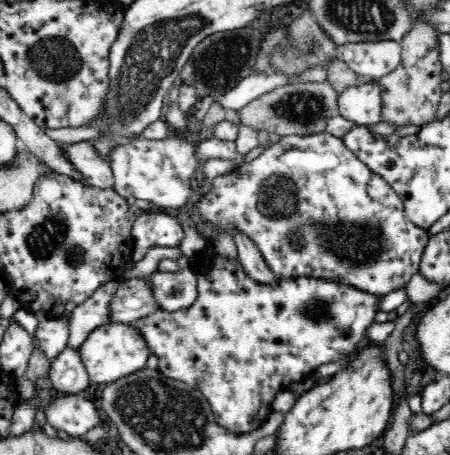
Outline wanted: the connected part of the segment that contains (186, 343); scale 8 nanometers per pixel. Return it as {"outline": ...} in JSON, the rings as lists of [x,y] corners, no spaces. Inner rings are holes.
{"outline":[[[208,243],[204,252],[198,251],[188,259],[194,260],[186,262],[186,267],[190,267],[194,271],[194,275],[198,278],[198,296],[196,296],[196,302],[188,308],[180,308],[174,312],[166,311],[161,307],[152,312],[150,316],[144,316],[136,322],[130,322],[130,325],[134,325],[134,328],[138,329],[138,332],[142,333],[148,347],[150,347],[151,354],[155,354],[159,358],[158,369],[164,376],[184,382],[190,386],[199,390],[210,403],[213,410],[216,422],[220,426],[228,429],[232,433],[236,434],[248,434],[251,430],[258,430],[269,417],[271,413],[270,404],[276,394],[282,394],[282,391],[290,391],[293,389],[297,382],[312,381],[315,382],[319,378],[318,367],[322,364],[328,364],[328,362],[336,362],[336,360],[349,359],[352,354],[356,354],[358,350],[364,348],[369,342],[365,338],[365,330],[372,324],[375,314],[380,311],[377,310],[378,301],[382,300],[382,297],[375,294],[368,294],[367,292],[354,289],[344,285],[342,283],[334,282],[332,279],[316,279],[310,278],[310,276],[297,277],[292,279],[278,279],[275,284],[272,285],[260,285],[254,281],[254,279],[248,278],[248,275],[244,272],[242,266],[240,266],[239,259],[232,261],[226,257],[220,257],[218,254],[214,254],[211,250],[213,248],[212,243]]]}

